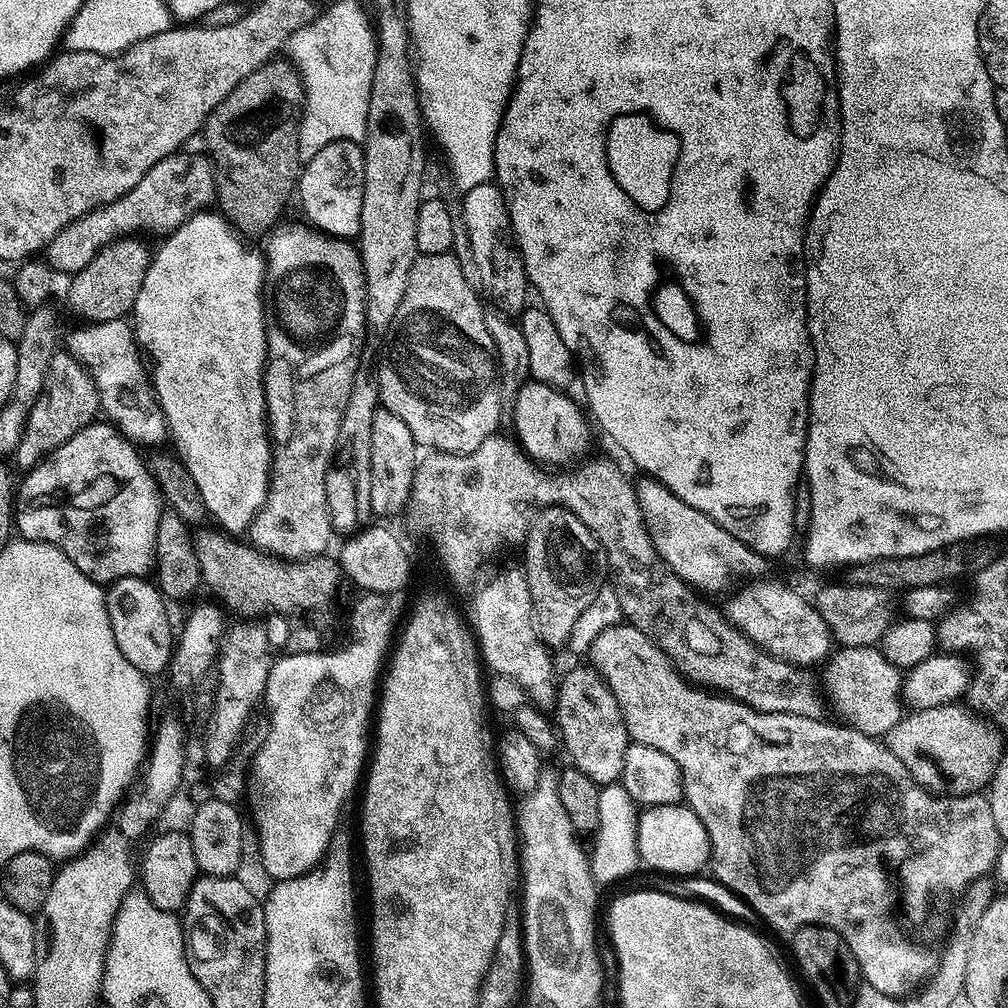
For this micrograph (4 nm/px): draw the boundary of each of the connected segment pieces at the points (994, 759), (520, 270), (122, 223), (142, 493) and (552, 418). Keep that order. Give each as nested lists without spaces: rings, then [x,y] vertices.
[[[963,703],[943,704],[930,710],[909,711],[887,732],[886,747],[906,770],[933,794],[971,796],[991,785],[1000,764],[1001,735]]]
[[[489,182],[482,186],[474,186],[474,190],[463,193],[464,225],[468,235],[468,245],[472,255],[471,267],[476,268],[475,279],[480,279],[479,287],[484,287],[483,295],[492,299],[491,307],[495,311],[507,314],[509,317],[519,317],[529,303],[530,285],[524,269],[524,260],[512,235],[512,223],[508,217],[508,203],[499,184]]]
[[[181,150],[174,156],[162,158],[162,162],[154,165],[142,182],[134,186],[134,190],[122,194],[122,198],[114,202],[103,204],[101,208],[95,208],[93,212],[87,212],[82,218],[71,220],[47,246],[48,267],[57,273],[75,274],[85,268],[107,244],[144,234],[140,232],[149,232],[159,238],[167,237],[176,228],[181,228],[191,216],[205,211],[216,199],[214,164],[207,155],[199,156],[188,151]]]
[[[93,422],[87,424],[70,442],[58,446],[49,456],[44,457],[40,463],[23,473],[24,481],[19,481],[18,491],[14,496],[14,528],[25,540],[41,540],[43,544],[53,544],[60,549],[60,555],[68,559],[68,563],[74,565],[77,572],[83,574],[89,580],[95,580],[101,586],[112,584],[127,576],[147,577],[153,571],[156,562],[156,539],[158,538],[158,518],[162,511],[162,497],[156,486],[156,479],[152,476],[145,457],[139,456],[137,445],[123,435],[111,423]]]
[[[529,382],[520,387],[516,399],[511,402],[512,420],[516,423],[515,439],[533,460],[568,460],[587,446],[589,421],[582,408],[580,413],[579,406],[568,395],[567,391]]]

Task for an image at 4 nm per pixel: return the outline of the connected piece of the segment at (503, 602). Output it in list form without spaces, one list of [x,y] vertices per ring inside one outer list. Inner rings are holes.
[[[523,571],[504,572],[490,581],[472,604],[472,620],[483,663],[487,667],[489,664],[493,673],[514,678],[514,682],[522,686],[525,697],[537,708],[551,709],[556,703],[558,676],[552,673],[553,653],[547,644],[540,641],[532,624],[530,586]]]

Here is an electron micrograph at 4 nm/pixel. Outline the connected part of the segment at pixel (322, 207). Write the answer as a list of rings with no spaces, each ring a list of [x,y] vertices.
[[[335,140],[330,146],[322,146],[314,158],[310,158],[302,168],[298,181],[298,200],[304,207],[303,219],[311,227],[327,236],[356,238],[360,234],[362,222],[362,190],[364,189],[364,149],[352,140]]]

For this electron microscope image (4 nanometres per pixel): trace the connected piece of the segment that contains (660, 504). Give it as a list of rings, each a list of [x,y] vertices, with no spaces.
[[[640,478],[635,481],[636,501],[642,510],[642,518],[650,538],[654,542],[654,550],[678,574],[681,580],[695,589],[724,588],[731,582],[732,576],[744,576],[755,568],[766,564],[765,557],[759,556],[741,540],[735,540],[718,522],[714,522],[702,510],[694,510],[694,506],[686,506],[682,498],[658,481],[651,478]]]

